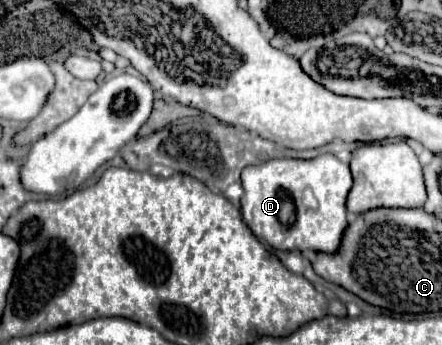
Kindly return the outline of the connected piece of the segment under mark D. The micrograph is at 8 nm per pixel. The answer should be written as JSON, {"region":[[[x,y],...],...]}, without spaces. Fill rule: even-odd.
{"region":[[[333,154],[315,158],[273,158],[265,164],[245,166],[241,172],[243,196],[241,212],[251,232],[277,250],[313,250],[335,252],[347,226],[345,200],[351,190],[351,170]],[[305,190],[313,192],[313,204],[307,202]]]}

